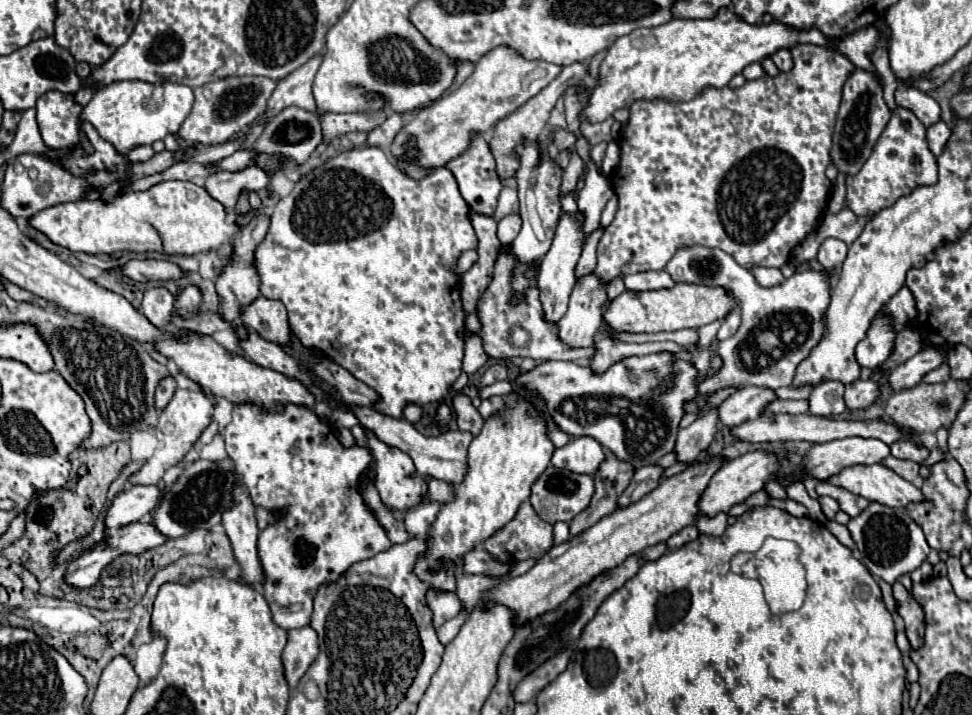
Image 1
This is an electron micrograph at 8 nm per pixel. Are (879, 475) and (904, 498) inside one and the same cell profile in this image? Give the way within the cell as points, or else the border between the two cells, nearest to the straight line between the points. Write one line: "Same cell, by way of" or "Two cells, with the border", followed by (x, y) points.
Same cell, by way of (884, 488)

